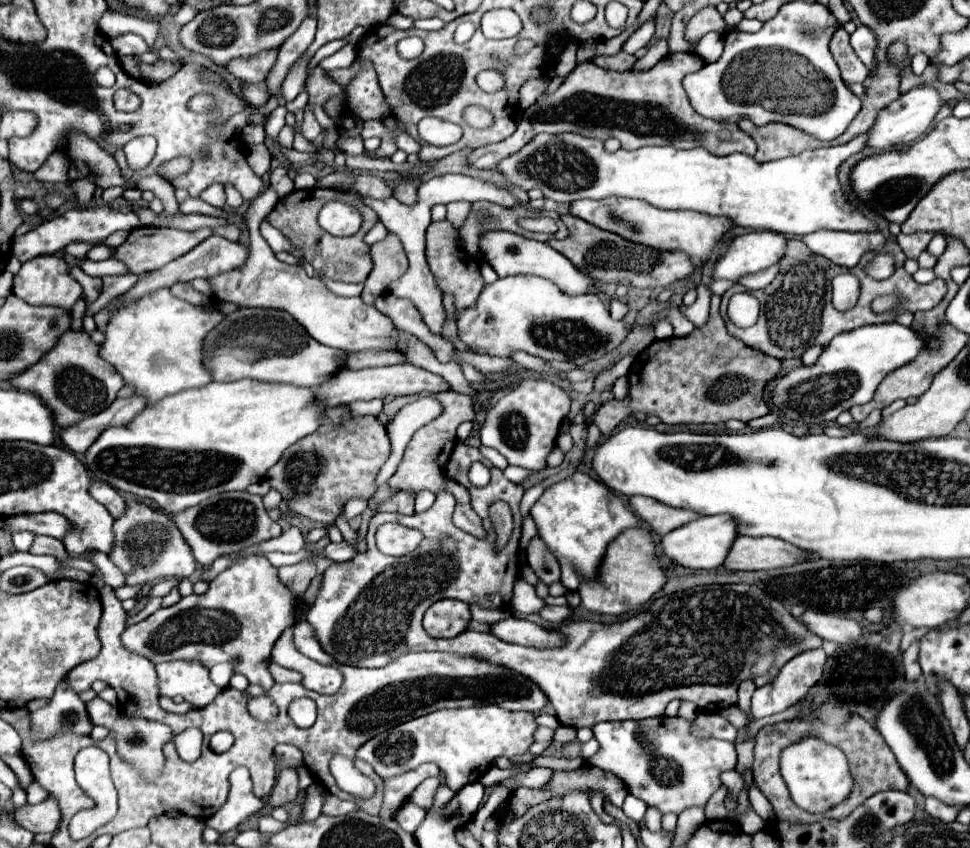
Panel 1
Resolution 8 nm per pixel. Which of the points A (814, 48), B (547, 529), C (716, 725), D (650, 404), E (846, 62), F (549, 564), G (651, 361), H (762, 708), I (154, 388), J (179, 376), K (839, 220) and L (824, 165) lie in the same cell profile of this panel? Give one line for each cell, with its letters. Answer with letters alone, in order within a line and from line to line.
A
B
C
D G
E
F
H
I J
K L

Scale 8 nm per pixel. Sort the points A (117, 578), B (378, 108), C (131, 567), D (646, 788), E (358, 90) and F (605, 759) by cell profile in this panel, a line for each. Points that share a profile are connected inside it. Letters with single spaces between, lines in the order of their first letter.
A
B E
C
D F

